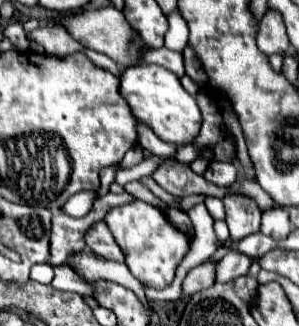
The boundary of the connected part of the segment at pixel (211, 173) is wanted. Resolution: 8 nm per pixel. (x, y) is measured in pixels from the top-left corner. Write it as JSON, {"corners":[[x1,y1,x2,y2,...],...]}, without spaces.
{"corners":[[210,162,204,178,216,186,232,186,238,178,238,170,230,162]]}

